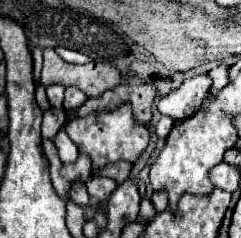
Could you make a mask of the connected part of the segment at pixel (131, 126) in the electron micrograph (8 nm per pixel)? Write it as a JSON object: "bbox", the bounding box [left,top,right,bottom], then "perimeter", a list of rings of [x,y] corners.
{"bbox":[64,106,148,170],"perimeter":[[[120,106],[114,112],[106,112],[98,116],[78,118],[74,122],[68,122],[64,130],[76,142],[80,152],[86,152],[92,158],[92,170],[96,166],[104,166],[108,162],[118,162],[118,160],[136,162],[142,150],[148,146],[148,128],[136,126],[130,106]]]}

